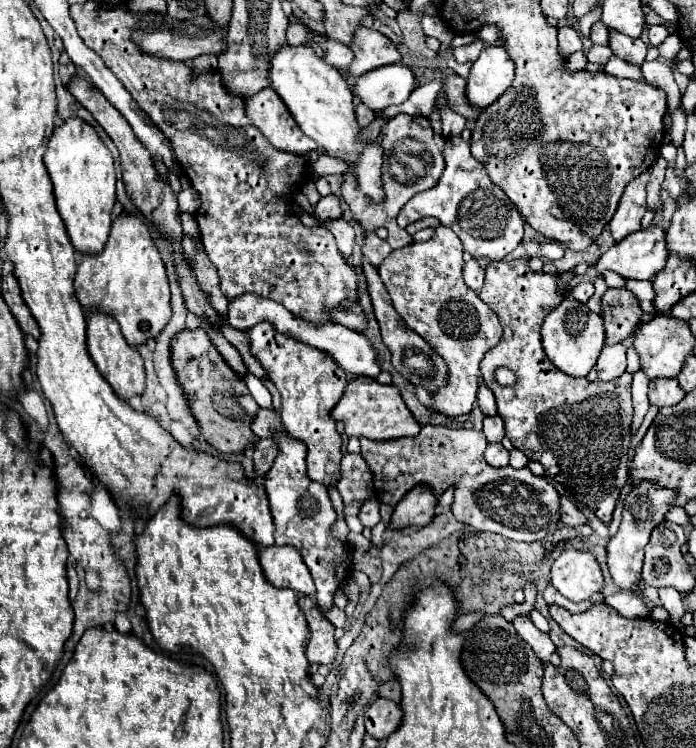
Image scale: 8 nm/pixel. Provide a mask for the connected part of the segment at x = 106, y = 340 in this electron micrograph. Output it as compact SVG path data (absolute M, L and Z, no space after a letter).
M93 311L91 315L85 315L87 321L87 351L97 365L99 373L107 379L107 383L115 389L115 395L119 399L129 399L133 395L141 395L145 391L145 369L143 369L143 359L137 353L133 345L125 341L121 335L119 323L101 311Z

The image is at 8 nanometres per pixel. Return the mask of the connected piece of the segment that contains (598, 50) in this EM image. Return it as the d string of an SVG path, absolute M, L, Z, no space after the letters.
M593 45L591 47L591 51L589 51L589 55L587 55L587 59L591 61L591 63L599 63L599 65L605 65L607 63L607 59L613 55L613 51L609 49L609 47L601 47L601 45Z

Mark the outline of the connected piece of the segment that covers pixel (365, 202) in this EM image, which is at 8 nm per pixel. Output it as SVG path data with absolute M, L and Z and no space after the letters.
M399 113L397 117L393 117L387 125L383 125L381 143L387 153L387 159L383 161L383 183L385 183L385 195L387 195L385 201L371 203L361 191L357 191L355 183L351 183L351 179L347 179L347 175L343 175L343 199L349 203L353 215L365 227L365 231L375 231L379 227L387 227L389 245L393 249L401 249L405 245L411 245L413 239L405 229L401 229L397 225L397 215L413 195L437 185L437 181L445 169L445 161L443 161L443 153L437 149L437 145L433 141L433 129L429 125L429 119L425 119L421 115Z

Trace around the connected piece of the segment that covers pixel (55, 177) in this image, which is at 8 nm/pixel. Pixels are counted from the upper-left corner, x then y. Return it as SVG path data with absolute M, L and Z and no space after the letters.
M69 117L53 129L43 159L55 187L57 211L75 251L101 251L111 231L111 211L115 205L115 167L111 151L91 125L79 117Z

